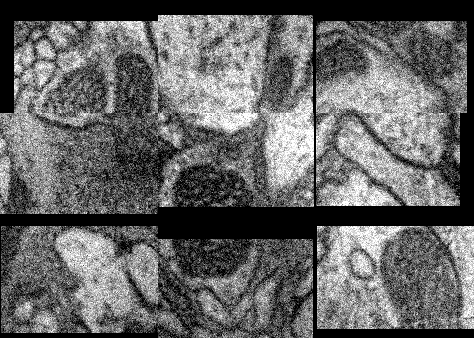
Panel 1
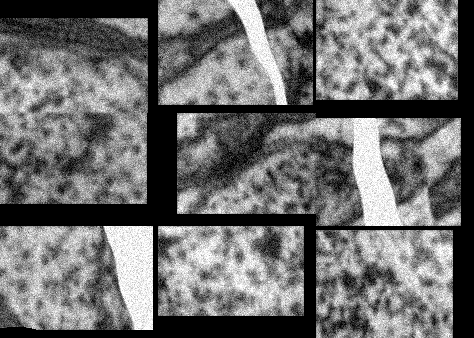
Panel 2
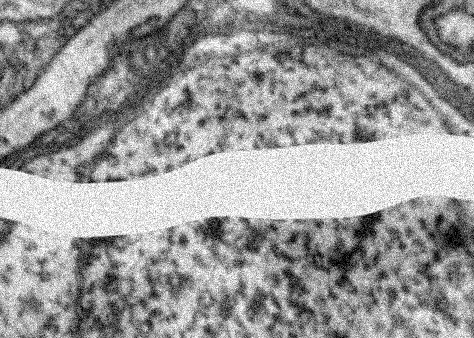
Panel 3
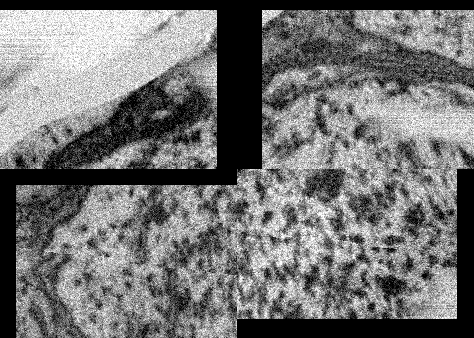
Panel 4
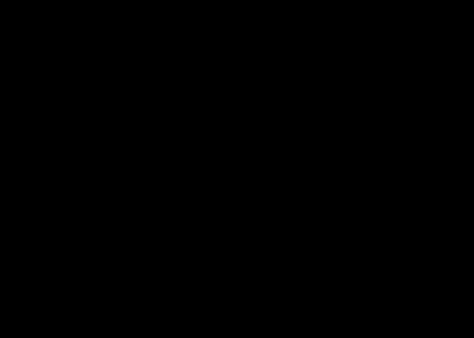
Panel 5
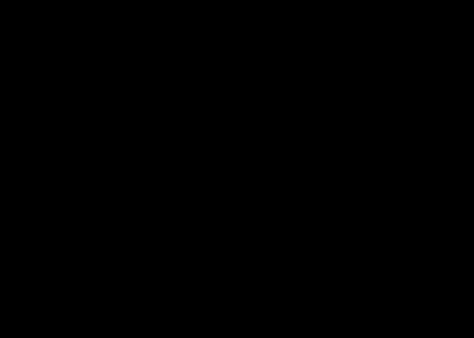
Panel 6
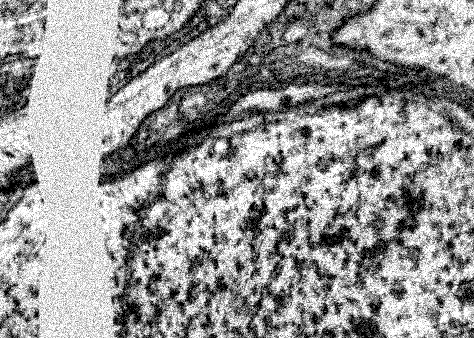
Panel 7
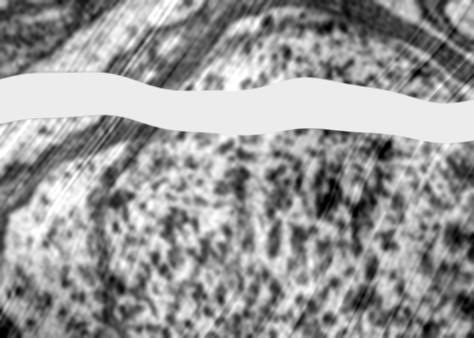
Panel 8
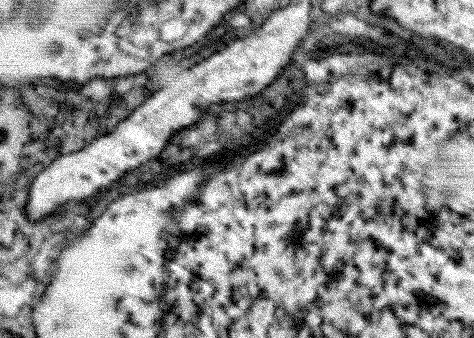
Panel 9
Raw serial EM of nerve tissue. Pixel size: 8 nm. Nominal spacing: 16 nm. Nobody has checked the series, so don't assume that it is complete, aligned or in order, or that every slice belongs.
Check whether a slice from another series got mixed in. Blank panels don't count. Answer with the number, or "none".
1

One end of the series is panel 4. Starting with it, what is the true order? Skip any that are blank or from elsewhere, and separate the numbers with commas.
4, 8, 7, 9, 3, 2

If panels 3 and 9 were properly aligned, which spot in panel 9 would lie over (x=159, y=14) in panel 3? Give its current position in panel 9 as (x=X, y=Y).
(x=252, y=80)

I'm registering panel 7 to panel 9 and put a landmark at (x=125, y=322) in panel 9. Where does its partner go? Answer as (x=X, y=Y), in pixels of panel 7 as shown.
(x=11, y=308)

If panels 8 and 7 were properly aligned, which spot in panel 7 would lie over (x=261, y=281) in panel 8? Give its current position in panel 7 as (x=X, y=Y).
(x=265, y=297)

